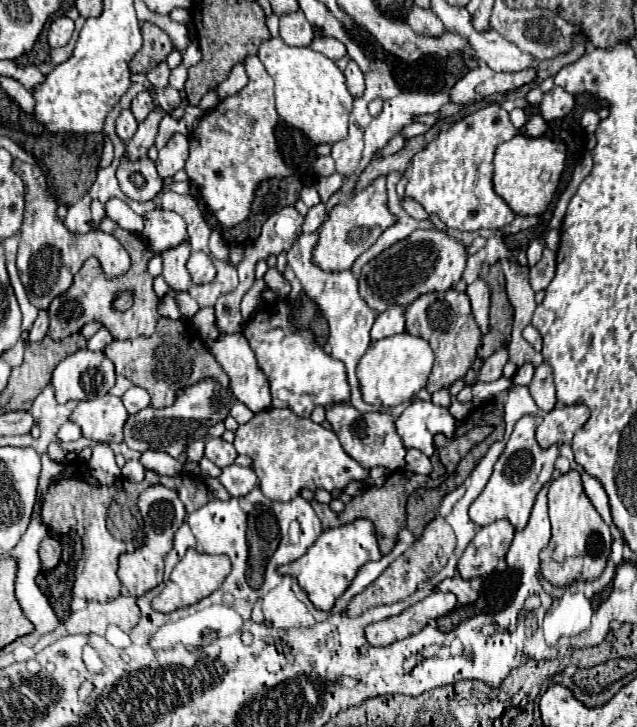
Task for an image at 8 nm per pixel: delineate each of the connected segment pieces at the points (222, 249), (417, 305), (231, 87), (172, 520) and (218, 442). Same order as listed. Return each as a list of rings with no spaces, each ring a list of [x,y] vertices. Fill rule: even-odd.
[[[212,230],[212,236],[210,236],[210,252],[214,258],[228,260],[228,244],[222,240],[222,236],[216,230]]]
[[[454,288],[446,292],[430,292],[414,300],[406,308],[406,332],[428,340],[428,344],[434,350],[434,368],[426,384],[426,390],[430,394],[440,388],[450,388],[452,382],[466,376],[468,368],[476,360],[476,348],[482,338],[480,328],[474,322],[474,316],[470,310],[468,296]]]
[[[236,64],[234,70],[230,72],[230,76],[216,86],[216,92],[218,92],[218,100],[224,100],[228,96],[234,96],[238,94],[244,86],[248,84],[248,76],[246,76],[246,70],[242,64]]]
[[[160,484],[146,488],[140,494],[138,500],[138,508],[144,516],[144,532],[146,532],[146,544],[142,548],[138,548],[132,554],[122,554],[120,556],[120,568],[118,568],[118,578],[124,584],[124,588],[128,588],[128,592],[132,596],[144,596],[148,590],[156,588],[158,584],[162,584],[162,572],[164,572],[164,556],[166,552],[170,552],[172,548],[172,538],[176,534],[176,530],[182,526],[184,518],[186,518],[186,510],[184,504],[180,502],[178,494],[174,490],[168,490]]]
[[[214,438],[208,440],[204,446],[204,456],[208,460],[212,460],[218,468],[226,468],[230,464],[234,464],[234,460],[238,458],[238,452],[234,450],[234,446],[230,442],[226,442],[224,438]]]

